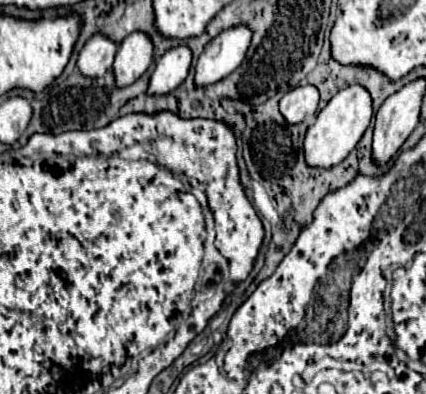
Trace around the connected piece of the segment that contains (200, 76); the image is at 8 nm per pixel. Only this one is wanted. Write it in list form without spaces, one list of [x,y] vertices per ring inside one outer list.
[[[243,26],[225,30],[213,38],[197,60],[195,86],[205,88],[229,76],[243,62],[249,42],[251,32]]]

